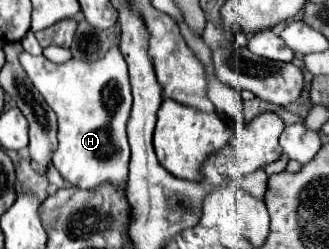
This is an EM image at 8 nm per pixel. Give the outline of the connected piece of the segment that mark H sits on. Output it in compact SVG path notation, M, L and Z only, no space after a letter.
M112 46L106 56L96 62L72 58L64 64L54 64L44 56L32 56L22 50L20 64L48 106L58 114L60 144L52 156L52 164L62 178L68 184L88 190L102 182L126 182L130 162L126 124L130 118L132 94L128 68L120 48Z

